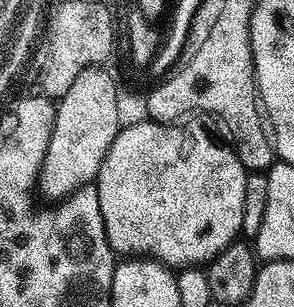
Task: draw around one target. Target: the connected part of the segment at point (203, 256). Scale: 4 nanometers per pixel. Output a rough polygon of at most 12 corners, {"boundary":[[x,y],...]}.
{"boundary":[[201,125],[118,128],[95,178],[125,259],[205,267],[247,170]]}

